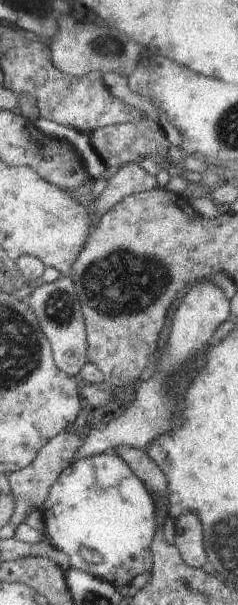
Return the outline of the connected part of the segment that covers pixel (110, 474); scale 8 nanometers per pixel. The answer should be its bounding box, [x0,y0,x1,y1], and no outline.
[41,452,156,587]

